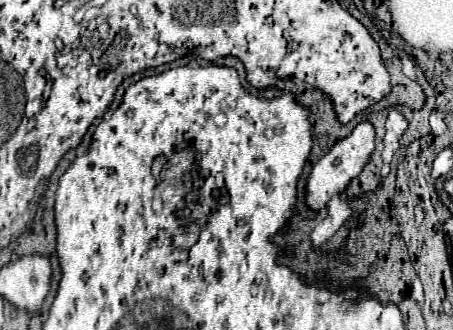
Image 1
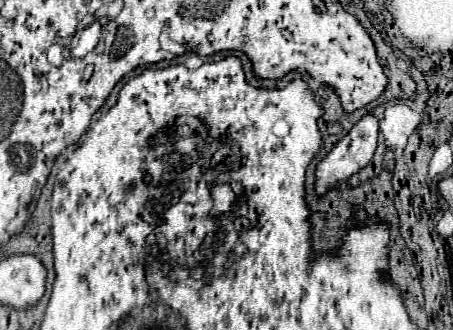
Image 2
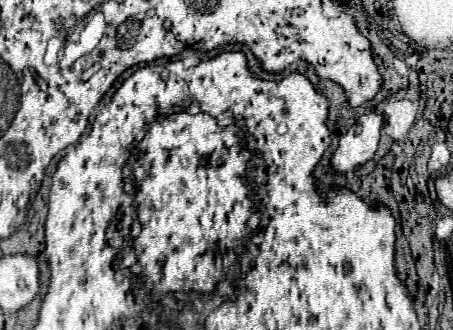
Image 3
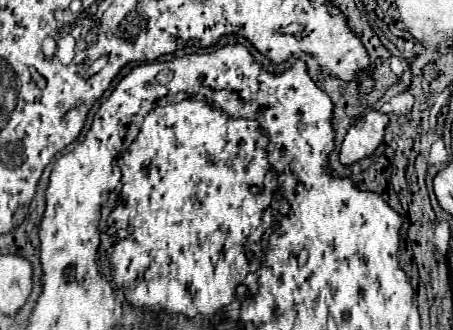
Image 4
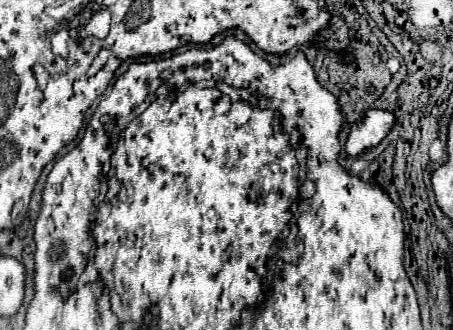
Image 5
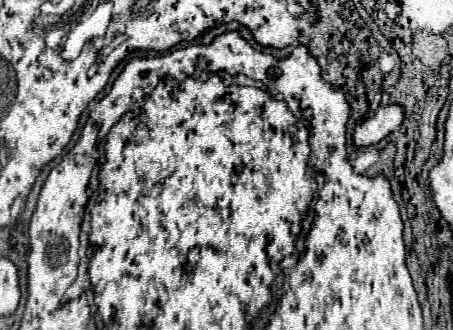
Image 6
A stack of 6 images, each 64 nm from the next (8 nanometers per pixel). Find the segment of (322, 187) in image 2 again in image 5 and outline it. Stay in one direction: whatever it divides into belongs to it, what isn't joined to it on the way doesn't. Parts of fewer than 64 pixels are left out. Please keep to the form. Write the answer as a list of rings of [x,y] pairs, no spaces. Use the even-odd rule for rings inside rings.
[[[374,108],[368,110],[364,118],[352,124],[346,140],[346,154],[356,158],[366,150],[378,146],[392,126],[394,126],[394,114],[386,110],[374,110]]]

